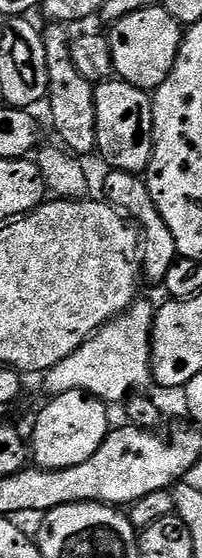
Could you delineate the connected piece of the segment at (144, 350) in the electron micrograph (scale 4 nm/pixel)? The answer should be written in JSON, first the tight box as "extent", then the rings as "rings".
{"extent":[42,300,156,403],"rings":[[[137,300],[117,314],[78,349],[70,352],[62,364],[54,364],[54,368],[46,371],[42,381],[49,390],[47,393],[55,396],[82,390],[107,403],[123,403],[133,392],[143,391],[143,386],[152,382],[152,322],[156,311],[155,305]]]}

